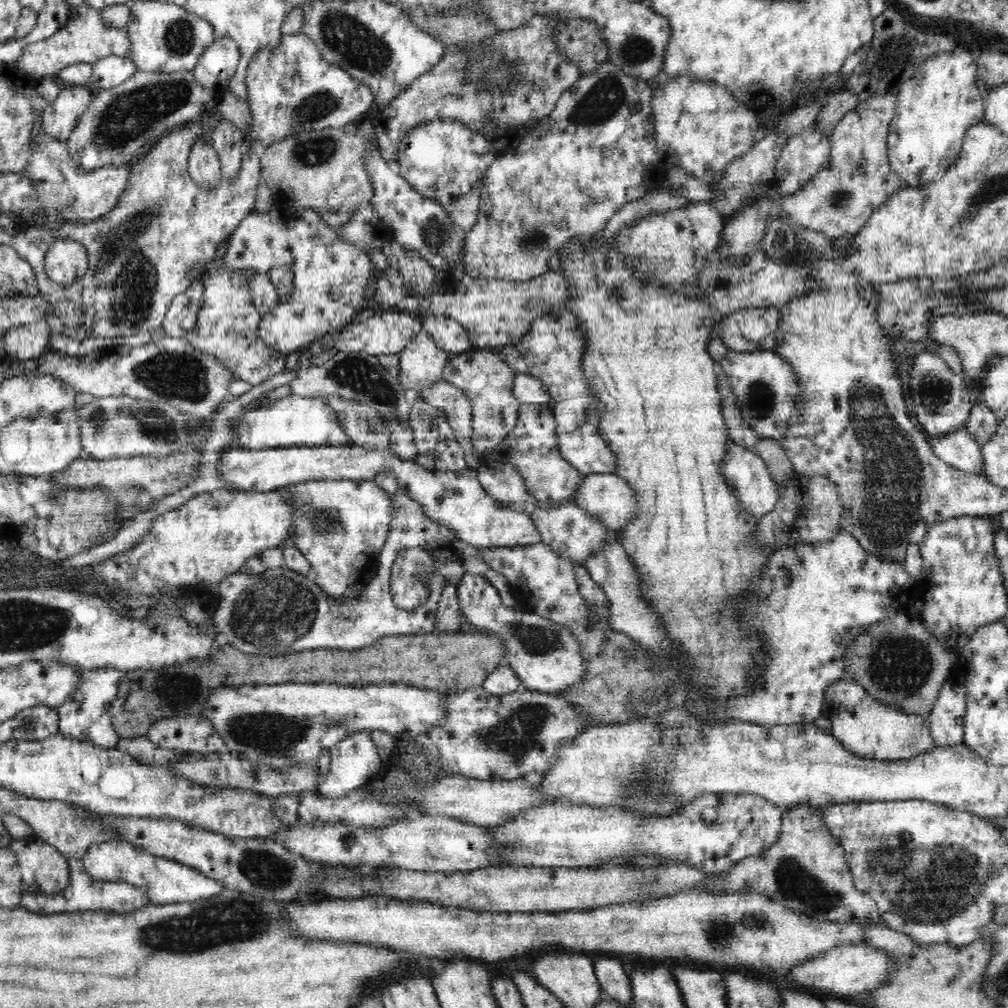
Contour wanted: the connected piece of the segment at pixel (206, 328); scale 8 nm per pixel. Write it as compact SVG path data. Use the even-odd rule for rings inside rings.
M218 269L215 273L204 275L203 283L205 286L202 306L198 311L195 327L189 330L183 337L190 345L200 351L212 354L221 364L224 364L231 372L233 379L244 380L253 387L266 384L270 376L280 374L285 371L284 356L277 352L271 351L258 335L259 324L262 320L261 312L253 305L253 300L249 291L249 276L252 270L244 271L236 269L232 272Z

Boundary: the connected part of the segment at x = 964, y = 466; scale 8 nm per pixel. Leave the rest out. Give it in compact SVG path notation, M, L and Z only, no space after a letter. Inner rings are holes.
M966 427L945 435L932 436L929 440L932 452L946 464L970 474L982 474L983 460L976 435Z

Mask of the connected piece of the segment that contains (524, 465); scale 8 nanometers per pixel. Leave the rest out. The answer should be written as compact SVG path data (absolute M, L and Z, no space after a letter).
M522 404L514 430L496 446L490 457L492 461L506 461L518 469L525 479L528 491L537 498L540 509L558 508L572 503L578 488L586 478L560 454L556 427L550 408Z

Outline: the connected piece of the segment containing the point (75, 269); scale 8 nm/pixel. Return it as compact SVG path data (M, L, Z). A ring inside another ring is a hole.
M58 237L50 245L45 256L45 271L58 285L78 282L88 270L88 251L78 241L61 240Z

